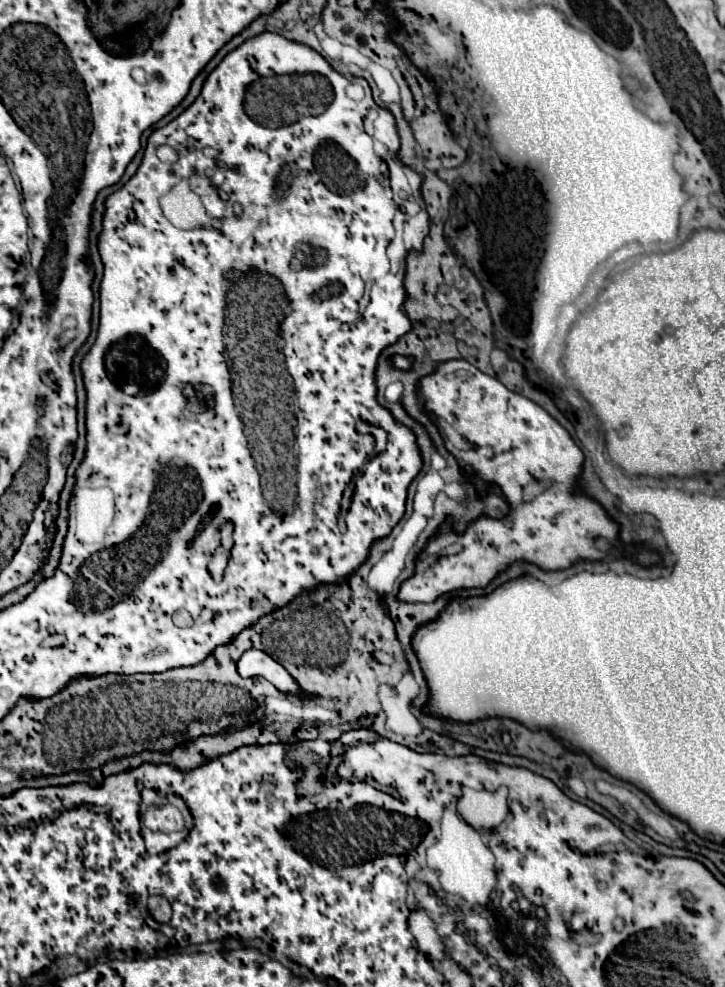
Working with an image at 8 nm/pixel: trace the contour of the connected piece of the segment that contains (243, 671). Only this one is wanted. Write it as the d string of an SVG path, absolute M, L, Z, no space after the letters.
M246 650L238 660L238 674L244 678L262 676L272 682L282 694L294 694L296 698L314 698L314 694L306 694L296 680L280 666L272 656L264 654L262 650Z

